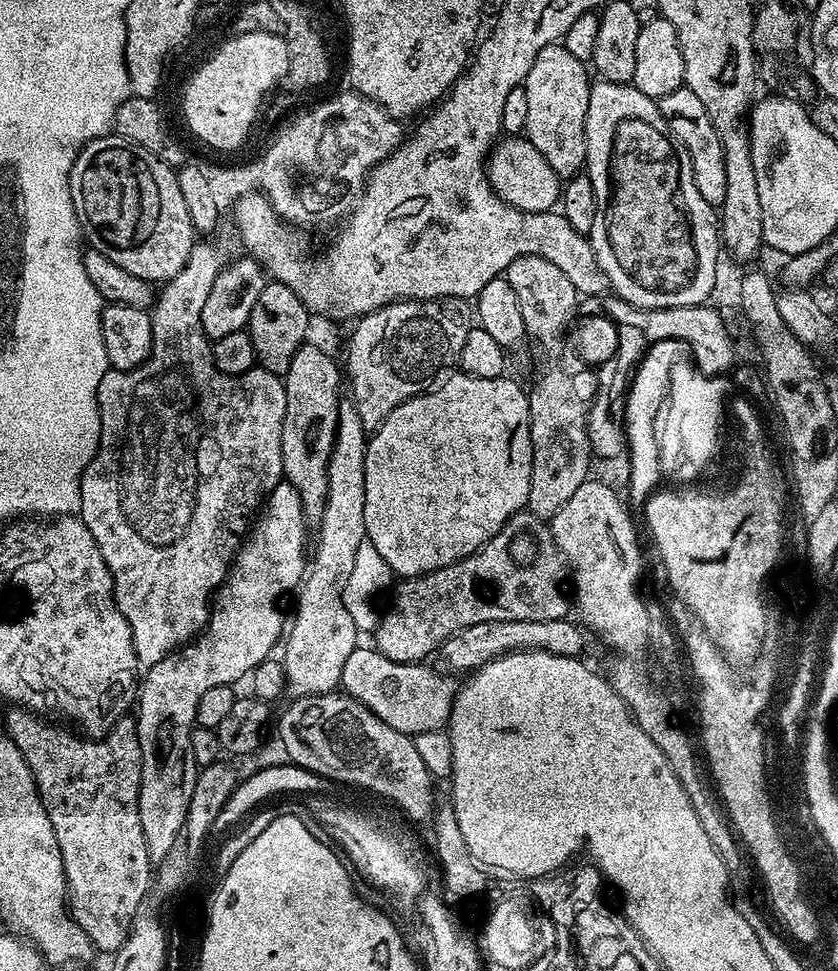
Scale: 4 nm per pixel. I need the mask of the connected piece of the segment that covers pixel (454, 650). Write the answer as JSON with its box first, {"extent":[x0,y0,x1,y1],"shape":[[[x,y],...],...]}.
{"extent":[438,619,594,672],"shape":[[[525,619],[510,622],[482,622],[452,635],[440,646],[438,654],[452,669],[466,670],[465,672],[473,671],[508,652],[536,651],[578,658],[585,655],[584,652],[594,638],[582,624],[571,620],[573,619],[550,619],[542,622],[531,622]]]}

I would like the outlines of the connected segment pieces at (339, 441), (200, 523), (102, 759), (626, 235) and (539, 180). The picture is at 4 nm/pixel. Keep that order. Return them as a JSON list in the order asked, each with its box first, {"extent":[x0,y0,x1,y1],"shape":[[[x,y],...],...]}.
[{"extent":[282,402,370,697],"shape":[[[350,402],[341,403],[338,410],[338,426],[336,427],[336,441],[332,447],[332,453],[330,454],[330,466],[328,467],[329,478],[329,490],[326,494],[325,510],[322,512],[322,516],[318,523],[318,529],[320,533],[315,533],[314,536],[314,548],[316,544],[316,553],[311,553],[310,563],[307,565],[304,579],[300,582],[300,587],[295,593],[294,599],[296,599],[296,613],[290,616],[290,627],[287,629],[286,635],[282,640],[282,648],[284,644],[284,656],[282,655],[282,663],[285,672],[285,682],[287,684],[287,691],[291,693],[293,697],[300,696],[312,696],[312,695],[325,695],[327,692],[335,692],[340,688],[340,679],[342,678],[342,666],[346,666],[346,658],[350,658],[350,654],[356,647],[358,647],[358,629],[354,618],[350,618],[350,610],[346,610],[346,602],[344,601],[344,595],[346,594],[346,586],[350,582],[350,574],[354,571],[354,561],[356,555],[358,555],[358,546],[362,546],[366,542],[366,450],[368,449],[368,441],[370,439],[369,433],[366,431],[362,418],[358,414],[358,410]]]},{"extent":[79,243,286,666],"shape":[[[193,243],[190,258],[174,278],[159,289],[150,309],[152,313],[152,349],[146,358],[134,370],[117,372],[110,370],[98,382],[98,410],[100,411],[100,447],[92,456],[92,461],[80,479],[79,518],[102,550],[106,566],[112,571],[112,594],[116,597],[118,610],[126,618],[134,638],[137,665],[147,666],[162,662],[162,658],[184,647],[193,638],[204,631],[210,615],[210,605],[214,593],[223,584],[232,567],[232,561],[244,543],[254,517],[261,511],[269,494],[284,480],[282,470],[282,418],[286,418],[286,390],[281,377],[265,368],[255,366],[240,376],[220,373],[212,360],[213,341],[203,332],[202,306],[210,295],[210,288],[215,278],[226,265],[224,252],[216,244]]]},{"extent":[2,706,154,954],"shape":[[[12,706],[7,709],[2,720],[2,726],[8,732],[8,737],[22,750],[22,758],[26,758],[26,766],[30,766],[30,774],[36,783],[38,794],[42,798],[42,806],[50,818],[50,826],[54,826],[54,838],[58,838],[58,850],[62,850],[62,866],[66,874],[68,891],[66,893],[66,903],[70,909],[70,915],[75,920],[78,927],[84,931],[86,938],[90,938],[93,949],[97,953],[108,952],[115,954],[124,942],[128,940],[128,935],[132,929],[132,919],[142,902],[142,898],[148,895],[149,887],[154,879],[154,861],[146,850],[146,834],[142,834],[142,822],[138,814],[138,794],[140,793],[140,783],[142,782],[142,746],[138,742],[136,733],[136,721],[132,718],[119,720],[113,724],[111,730],[99,738],[85,738],[83,735],[75,734],[71,736],[64,728],[59,728],[56,724],[47,724],[43,720],[43,715],[35,711],[19,706]]]},{"extent":[586,79,722,308],"shape":[[[597,79],[590,90],[590,106],[586,110],[586,175],[594,186],[596,195],[596,217],[590,233],[592,249],[598,258],[598,266],[608,279],[608,287],[621,300],[630,302],[635,308],[695,308],[703,305],[704,300],[716,288],[716,263],[722,256],[722,241],[718,227],[717,209],[702,194],[698,194],[698,185],[694,182],[694,170],[690,170],[690,154],[686,154],[686,146],[678,142],[678,138],[666,126],[666,118],[662,118],[660,105],[642,94],[631,84],[615,84],[609,80]]]},{"extent":[486,135,562,212],"shape":[[[523,135],[508,136],[501,139],[490,153],[490,157],[486,162],[486,171],[488,181],[497,196],[504,203],[514,206],[518,210],[523,212],[550,212],[561,203],[562,177],[554,174],[554,169],[550,167],[550,162],[546,162],[546,158],[542,158],[542,153],[538,151],[538,146],[531,144]]]}]

